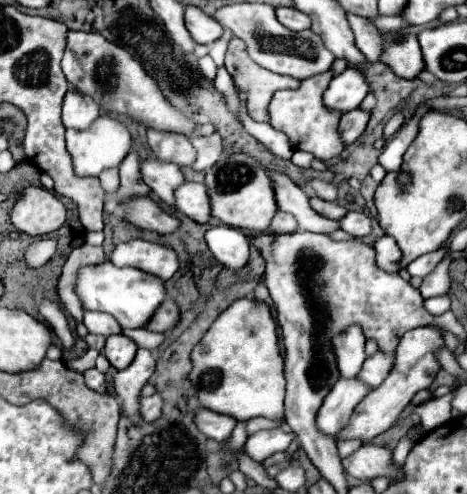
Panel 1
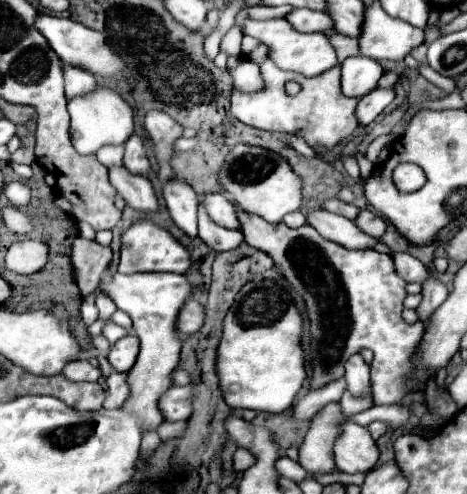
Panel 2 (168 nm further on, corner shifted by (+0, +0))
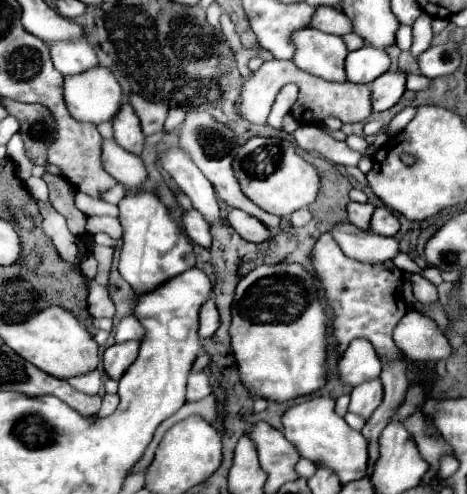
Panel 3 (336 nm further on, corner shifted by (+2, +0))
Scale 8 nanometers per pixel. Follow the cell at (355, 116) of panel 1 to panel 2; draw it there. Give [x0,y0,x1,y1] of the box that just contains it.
[356,90,394,126]

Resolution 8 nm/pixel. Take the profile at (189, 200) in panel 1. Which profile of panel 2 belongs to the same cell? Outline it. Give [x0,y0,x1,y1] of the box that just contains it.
[202,192,238,228]

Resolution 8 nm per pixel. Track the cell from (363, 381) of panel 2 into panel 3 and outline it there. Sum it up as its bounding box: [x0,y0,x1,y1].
[348,378,382,420]

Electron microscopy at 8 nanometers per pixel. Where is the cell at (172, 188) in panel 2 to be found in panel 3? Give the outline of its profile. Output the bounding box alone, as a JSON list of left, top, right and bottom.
[184,210,212,248]

